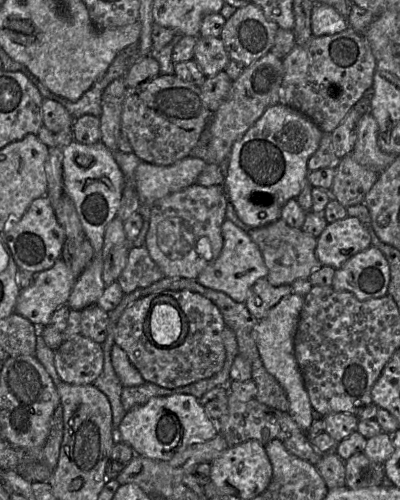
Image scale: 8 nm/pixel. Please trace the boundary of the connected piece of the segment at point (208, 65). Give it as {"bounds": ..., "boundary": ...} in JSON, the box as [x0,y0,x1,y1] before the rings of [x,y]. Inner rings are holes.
{"bounds":[193,36,230,77],"boundary":[[[197,36],[193,60],[206,77],[224,71],[230,58],[220,37]]]}

